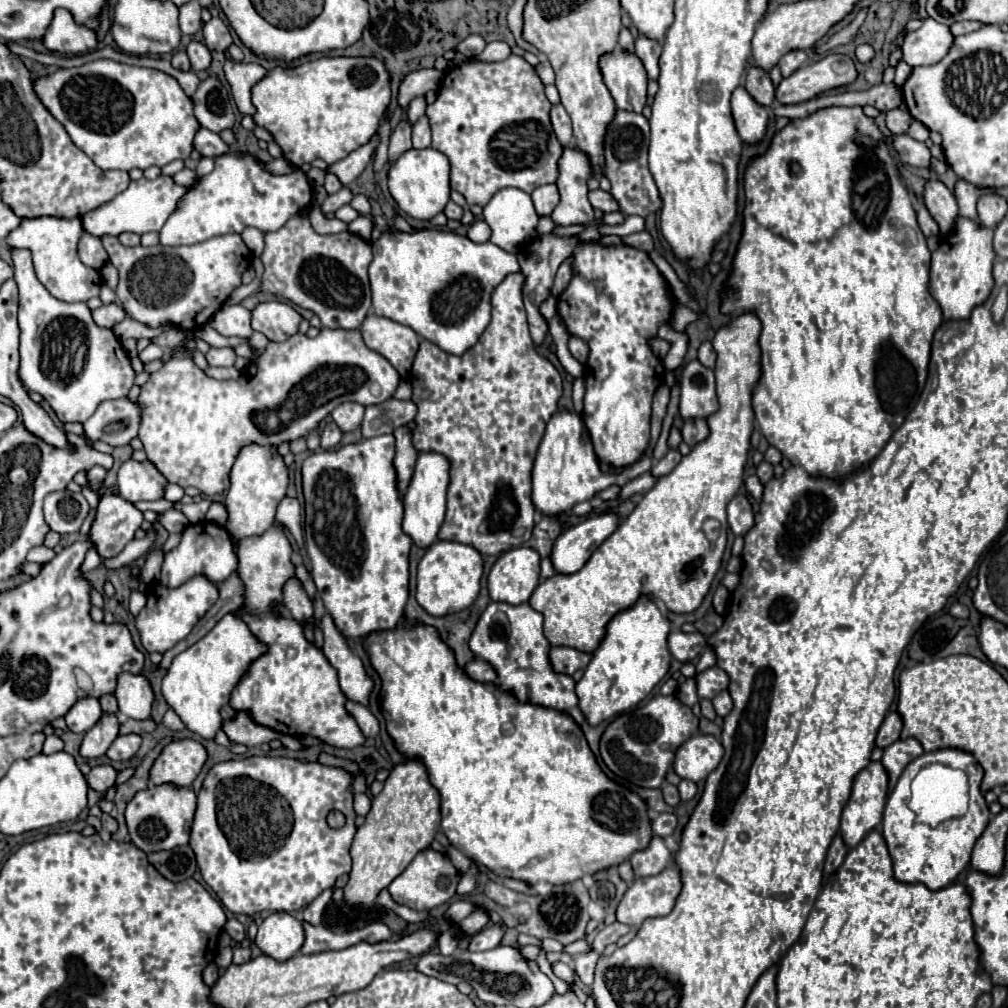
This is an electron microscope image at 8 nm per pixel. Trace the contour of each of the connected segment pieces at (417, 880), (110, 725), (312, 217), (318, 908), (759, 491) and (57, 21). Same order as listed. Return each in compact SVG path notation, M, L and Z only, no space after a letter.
M433 848L421 850L415 860L405 868L403 874L399 874L391 886L389 892L393 896L395 902L399 904L407 904L413 910L431 910L437 908L445 902L449 902L455 896L457 890L457 882L459 882L459 870L451 864L449 858L443 858L445 854L435 852Z
M105 712L99 722L85 734L81 744L81 756L83 758L99 758L107 752L111 742L119 736L119 720L115 714Z
M313 206L309 210L309 222L313 226L315 232L319 234L337 234L337 232L345 232L347 224L337 220L337 218L327 218L319 206Z
M327 888L319 898L315 898L305 910L303 910L303 920L307 920L309 924L321 924L321 916L323 916L323 910L327 906L327 902L331 900L331 894L333 890Z
M751 475L745 480L747 491L760 503L763 494L763 485L756 475Z
M57 8L43 34L43 44L47 50L59 54L87 54L99 46L99 40L97 32L87 26L79 26L69 10Z

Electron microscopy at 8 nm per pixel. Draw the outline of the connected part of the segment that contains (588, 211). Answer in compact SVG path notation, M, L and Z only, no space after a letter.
M565 148L559 158L559 178L557 188L561 194L561 202L553 210L551 218L559 226L569 224L589 224L593 222L593 206L587 198L589 188L587 180L595 176L593 164L585 152L579 148Z

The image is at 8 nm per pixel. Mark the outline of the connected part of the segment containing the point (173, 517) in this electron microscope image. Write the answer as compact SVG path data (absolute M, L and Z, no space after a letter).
M165 510L165 512L157 514L157 524L161 524L169 534L183 532L189 526L187 522L189 522L187 516L181 512L175 512L175 510Z

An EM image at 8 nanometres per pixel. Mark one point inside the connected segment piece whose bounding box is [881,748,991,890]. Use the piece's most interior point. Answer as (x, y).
(935, 857)

